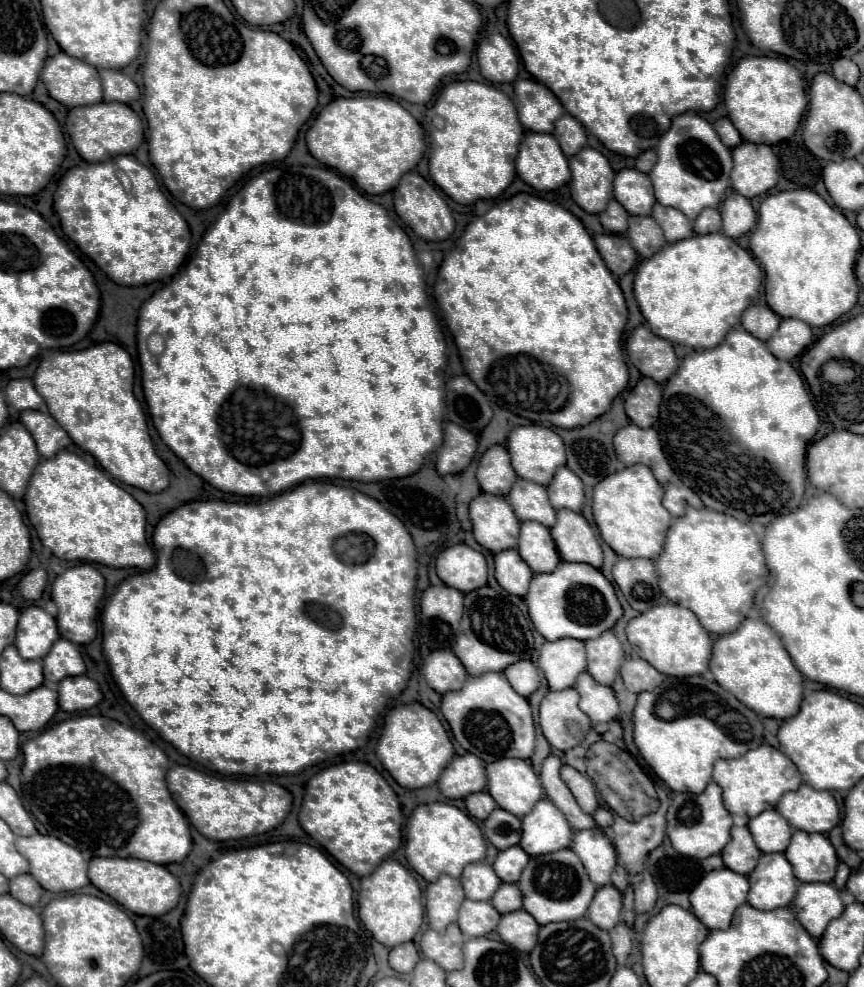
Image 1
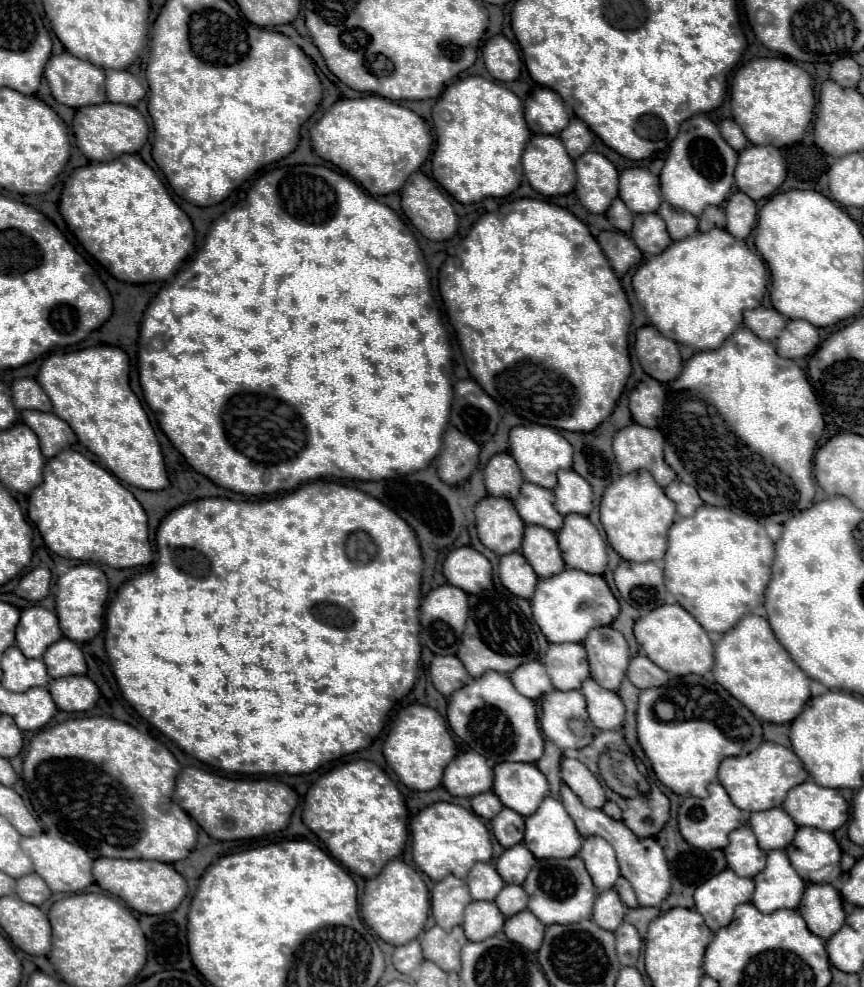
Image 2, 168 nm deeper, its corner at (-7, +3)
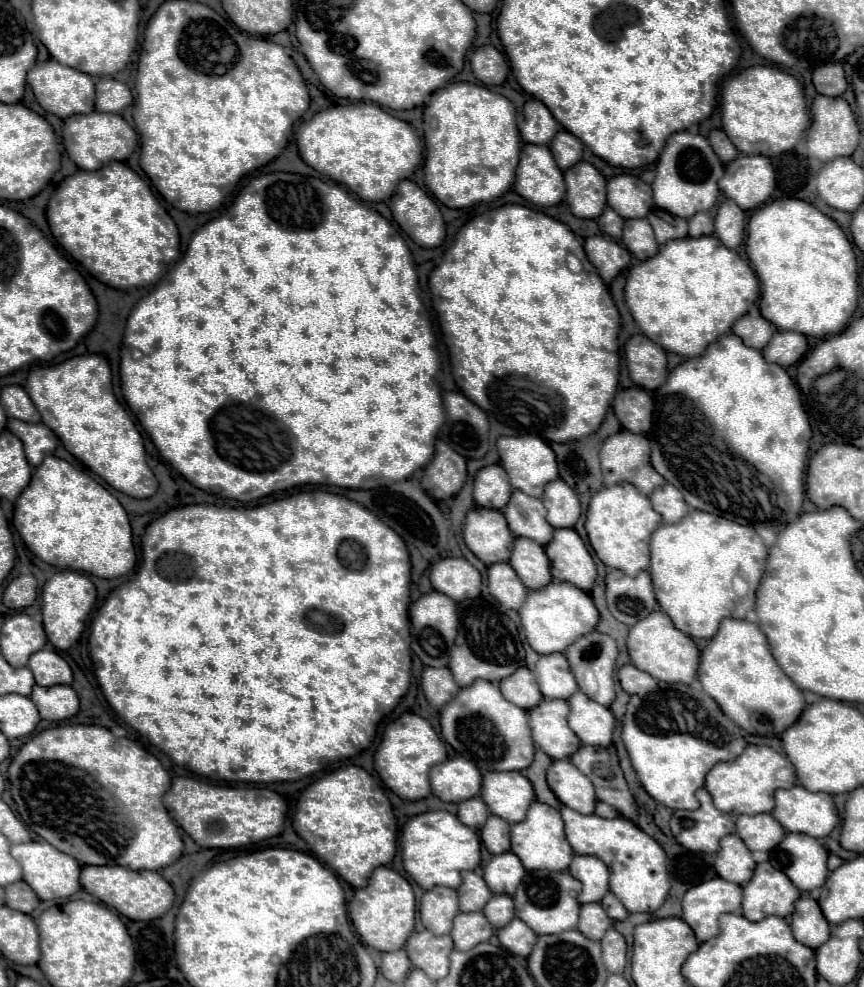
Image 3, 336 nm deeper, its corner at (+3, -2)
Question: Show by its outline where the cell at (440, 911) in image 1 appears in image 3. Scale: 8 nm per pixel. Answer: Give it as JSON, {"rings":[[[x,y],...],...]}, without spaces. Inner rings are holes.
{"rings":[[[434,887],[420,899],[420,921],[434,935],[450,933],[458,911],[458,893],[450,887]]]}

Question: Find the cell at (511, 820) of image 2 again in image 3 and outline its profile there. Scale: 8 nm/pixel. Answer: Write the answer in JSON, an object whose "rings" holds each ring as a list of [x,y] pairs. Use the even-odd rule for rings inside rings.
{"rings":[[[490,815],[486,825],[480,829],[480,837],[492,855],[510,851],[510,825],[500,817]]]}

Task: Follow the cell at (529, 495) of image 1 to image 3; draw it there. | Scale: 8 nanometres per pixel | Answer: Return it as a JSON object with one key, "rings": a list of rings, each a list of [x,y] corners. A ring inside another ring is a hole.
{"rings":[[[514,491],[504,509],[504,517],[514,537],[532,539],[542,547],[550,543],[554,529],[546,521],[546,507],[540,499],[530,497],[522,491]]]}

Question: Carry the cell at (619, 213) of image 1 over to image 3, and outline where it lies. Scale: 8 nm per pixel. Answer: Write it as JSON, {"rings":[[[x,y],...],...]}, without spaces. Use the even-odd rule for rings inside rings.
{"rings":[[[606,207],[604,213],[602,213],[600,219],[598,219],[600,229],[602,229],[606,235],[616,237],[616,239],[622,237],[622,223],[624,223],[624,219],[618,217],[618,213],[614,213],[614,209],[610,209],[610,207]]]}

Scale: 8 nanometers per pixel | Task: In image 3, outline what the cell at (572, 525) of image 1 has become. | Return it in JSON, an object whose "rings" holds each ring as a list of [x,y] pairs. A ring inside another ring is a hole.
{"rings":[[[556,529],[554,539],[546,545],[552,577],[570,583],[582,591],[590,591],[596,581],[596,565],[574,529]]]}

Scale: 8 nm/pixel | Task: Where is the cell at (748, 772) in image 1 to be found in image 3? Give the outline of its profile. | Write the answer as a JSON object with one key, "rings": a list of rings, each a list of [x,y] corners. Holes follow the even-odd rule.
{"rings":[[[746,745],[744,753],[726,763],[718,763],[706,775],[706,791],[712,795],[714,805],[724,813],[734,815],[756,815],[756,813],[770,813],[774,809],[774,791],[776,789],[790,789],[798,783],[794,765],[788,757],[776,753],[772,747],[766,745]]]}

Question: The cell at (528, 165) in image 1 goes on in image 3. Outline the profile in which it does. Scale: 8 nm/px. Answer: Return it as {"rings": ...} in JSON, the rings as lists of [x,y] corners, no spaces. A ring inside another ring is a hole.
{"rings":[[[526,145],[516,169],[516,193],[538,207],[558,205],[564,197],[562,171],[554,165],[550,151],[540,145]]]}

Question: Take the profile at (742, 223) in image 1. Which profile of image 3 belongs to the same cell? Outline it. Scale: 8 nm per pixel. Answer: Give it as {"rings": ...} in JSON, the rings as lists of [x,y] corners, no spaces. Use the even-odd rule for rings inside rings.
{"rings":[[[726,199],[716,213],[714,235],[728,247],[736,249],[744,239],[744,211],[730,199]]]}

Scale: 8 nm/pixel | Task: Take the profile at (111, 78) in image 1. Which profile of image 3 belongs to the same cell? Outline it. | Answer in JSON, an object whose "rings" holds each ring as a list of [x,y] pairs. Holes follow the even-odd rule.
{"rings":[[[94,77],[96,83],[96,111],[122,113],[132,103],[130,89],[112,77]]]}

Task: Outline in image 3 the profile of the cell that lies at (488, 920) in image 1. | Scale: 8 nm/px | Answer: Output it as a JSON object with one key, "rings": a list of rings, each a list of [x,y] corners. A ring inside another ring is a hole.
{"rings":[[[458,913],[450,935],[454,939],[454,947],[458,951],[466,951],[482,941],[488,941],[492,933],[494,927],[486,921],[486,917],[482,917],[482,913]]]}

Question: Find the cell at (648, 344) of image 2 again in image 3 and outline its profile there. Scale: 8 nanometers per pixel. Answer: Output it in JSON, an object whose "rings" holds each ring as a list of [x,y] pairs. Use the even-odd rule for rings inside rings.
{"rings":[[[634,335],[626,343],[626,365],[630,379],[648,391],[656,391],[668,375],[666,351],[646,335]]]}

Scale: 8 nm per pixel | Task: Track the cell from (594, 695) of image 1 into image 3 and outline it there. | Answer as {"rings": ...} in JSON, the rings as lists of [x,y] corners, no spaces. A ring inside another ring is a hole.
{"rings":[[[576,691],[568,699],[568,705],[570,705],[568,725],[584,745],[596,745],[602,749],[612,745],[614,717],[608,707],[598,705],[582,691]]]}

